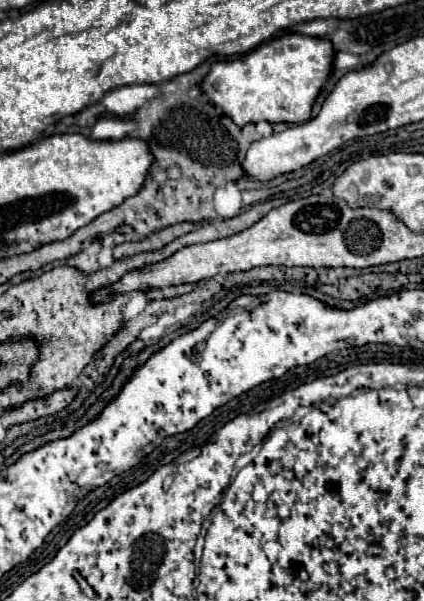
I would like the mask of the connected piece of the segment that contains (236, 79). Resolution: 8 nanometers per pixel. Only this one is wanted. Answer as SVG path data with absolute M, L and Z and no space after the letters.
M287 33L265 41L245 57L213 63L201 87L211 103L223 107L237 125L247 123L303 123L311 117L313 103L333 71L333 43L329 39Z

